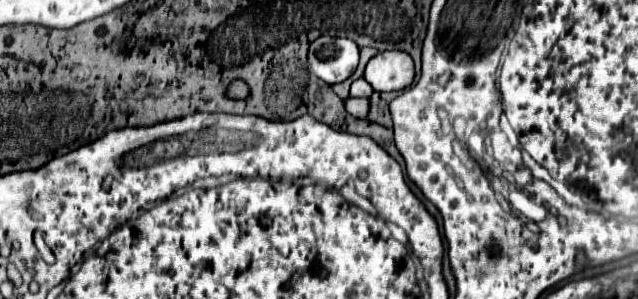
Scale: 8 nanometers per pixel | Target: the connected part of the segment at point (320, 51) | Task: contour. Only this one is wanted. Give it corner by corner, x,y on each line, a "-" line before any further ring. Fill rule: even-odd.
320,36
310,44
308,68
326,84
344,82
358,66
358,46
348,38

